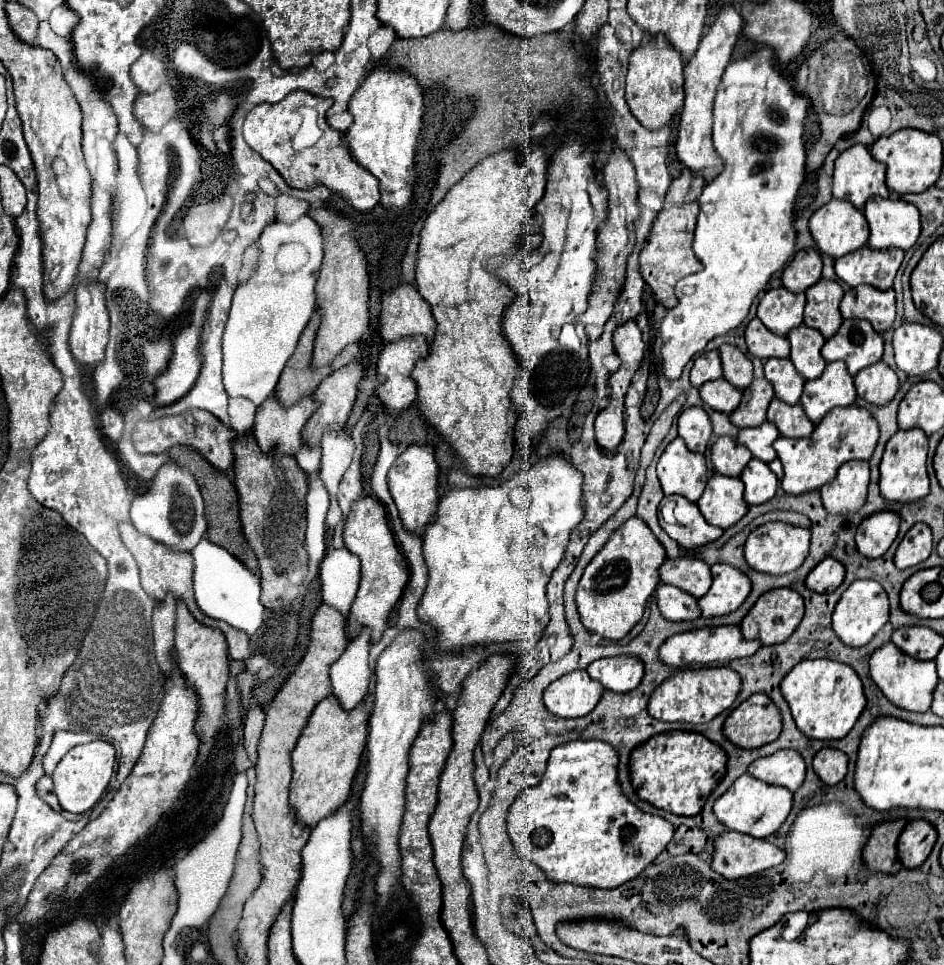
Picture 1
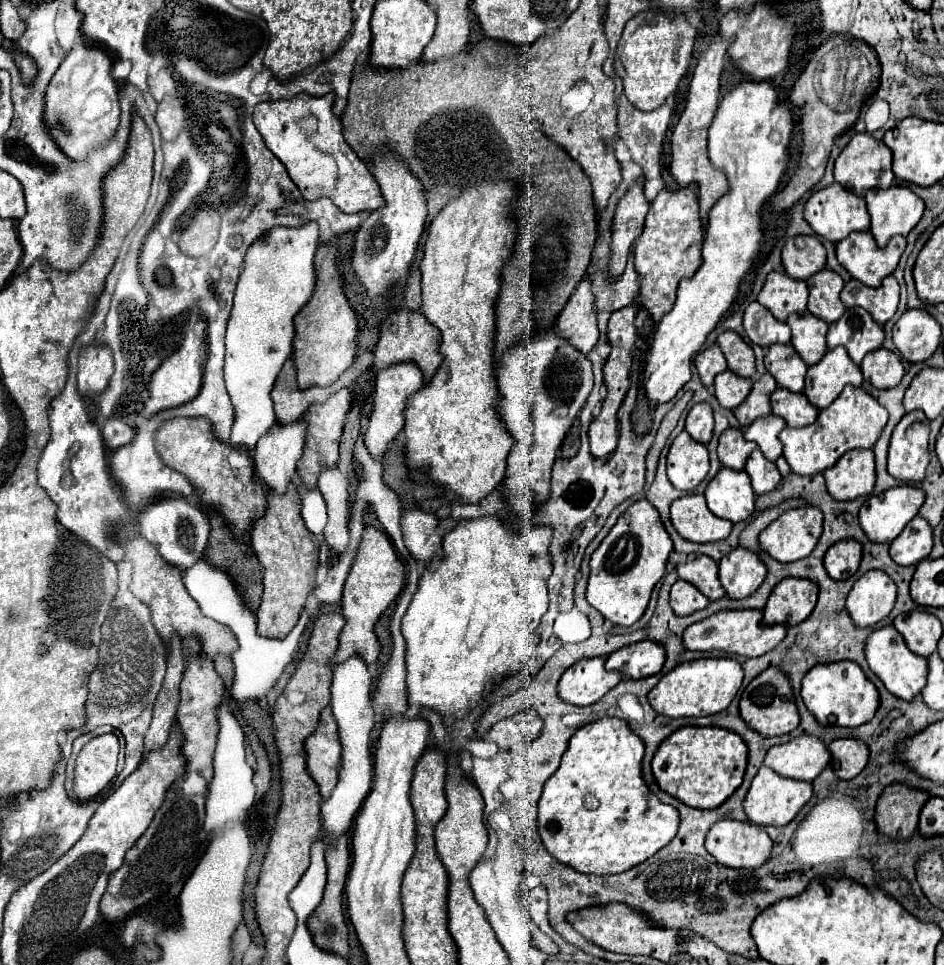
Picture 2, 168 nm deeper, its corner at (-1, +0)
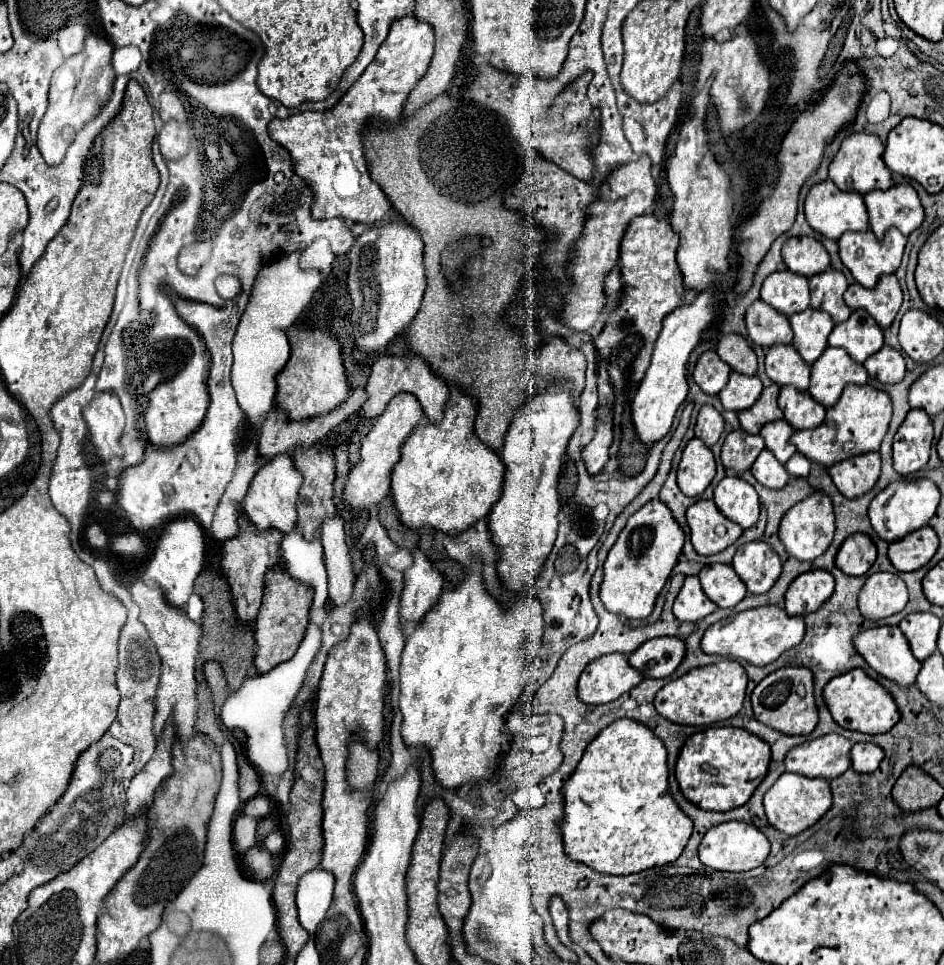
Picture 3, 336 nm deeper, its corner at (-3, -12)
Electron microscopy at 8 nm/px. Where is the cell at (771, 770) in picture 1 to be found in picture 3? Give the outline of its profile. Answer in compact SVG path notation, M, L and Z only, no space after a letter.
M837 733L809 739L787 753L785 769L805 777L835 779L851 767L851 747L853 741Z

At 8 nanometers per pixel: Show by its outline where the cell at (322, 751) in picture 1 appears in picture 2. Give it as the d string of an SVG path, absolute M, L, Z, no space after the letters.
M325 707L319 717L319 725L305 739L307 753L307 773L315 779L319 787L319 795L323 801L329 799L331 791L337 785L339 767L341 767L341 739L337 733L337 723L331 713L331 707Z

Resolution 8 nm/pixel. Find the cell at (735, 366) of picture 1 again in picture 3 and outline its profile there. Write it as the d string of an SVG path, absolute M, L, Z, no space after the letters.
M737 333L723 335L717 345L717 355L733 369L745 375L755 375L757 371L757 355L749 347L747 339Z

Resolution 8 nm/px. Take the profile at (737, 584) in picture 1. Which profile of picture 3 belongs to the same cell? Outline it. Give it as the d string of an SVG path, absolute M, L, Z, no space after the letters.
M763 539L741 545L731 563L737 575L745 581L747 591L757 595L771 589L781 575L781 559Z

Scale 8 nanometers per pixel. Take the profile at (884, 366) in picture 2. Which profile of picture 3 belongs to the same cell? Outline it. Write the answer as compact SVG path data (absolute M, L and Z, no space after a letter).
M883 345L877 353L867 357L863 365L869 371L869 377L881 383L897 383L905 377L905 359L891 345Z

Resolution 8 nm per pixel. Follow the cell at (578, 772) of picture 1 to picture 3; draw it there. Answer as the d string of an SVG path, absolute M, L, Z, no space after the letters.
M617 719L605 727L585 749L575 773L563 787L565 819L559 823L563 831L565 853L605 875L631 875L657 865L673 863L685 849L693 821L681 811L669 791L667 749L663 741L643 723L633 719Z

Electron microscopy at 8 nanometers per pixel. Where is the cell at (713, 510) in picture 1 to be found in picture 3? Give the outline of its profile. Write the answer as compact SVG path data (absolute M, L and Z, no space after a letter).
M725 477L715 487L713 501L725 517L735 521L743 529L753 527L759 519L759 495L753 485L739 477Z

